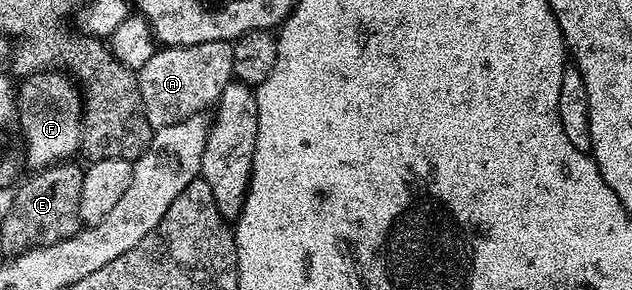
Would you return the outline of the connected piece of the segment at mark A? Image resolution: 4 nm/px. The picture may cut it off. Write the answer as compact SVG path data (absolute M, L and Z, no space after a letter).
M215 41L160 47L140 68L138 76L144 114L153 130L177 125L182 119L211 110L219 101L222 91L233 80L232 46L226 41Z

